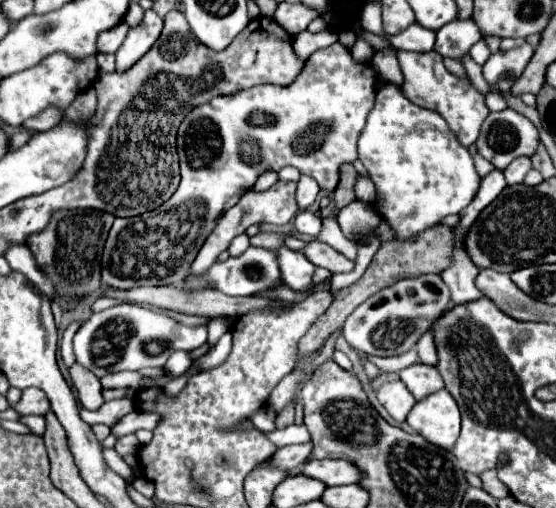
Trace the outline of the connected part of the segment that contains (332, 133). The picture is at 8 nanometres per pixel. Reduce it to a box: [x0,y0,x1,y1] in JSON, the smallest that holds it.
[102,43,376,289]

